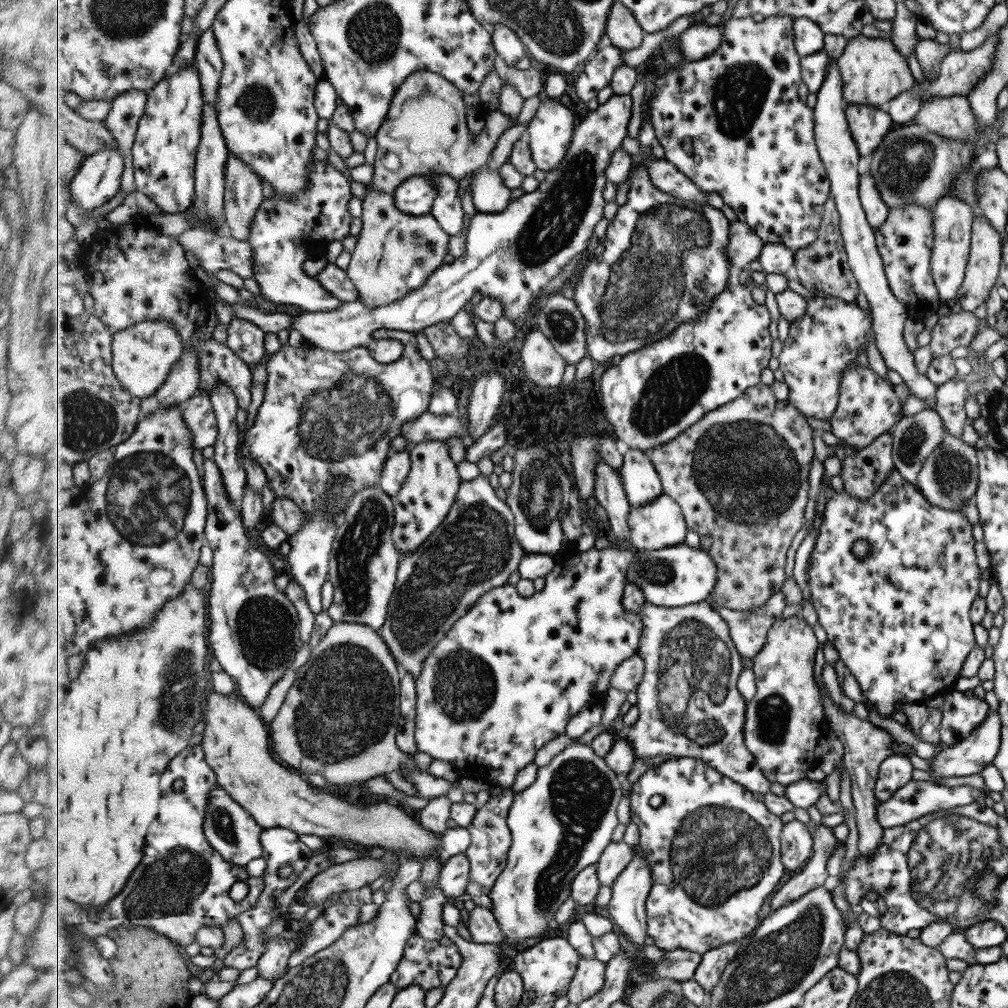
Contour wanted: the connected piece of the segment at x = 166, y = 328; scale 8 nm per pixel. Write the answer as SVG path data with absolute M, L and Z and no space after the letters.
M147 320L114 333L112 365L122 385L131 394L145 399L155 395L167 382L185 350L182 334L171 320Z

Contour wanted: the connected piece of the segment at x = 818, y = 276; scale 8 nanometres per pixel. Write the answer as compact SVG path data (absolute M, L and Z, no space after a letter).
M830 194L823 203L823 212L821 212L821 220L816 233L815 242L805 248L798 249L795 255L799 278L801 278L803 286L814 296L830 296L855 302L855 296L859 292L858 284L853 278L846 259L838 211L834 207L834 200Z

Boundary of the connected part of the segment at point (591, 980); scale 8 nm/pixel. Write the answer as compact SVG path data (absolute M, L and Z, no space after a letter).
M581 956L575 976L571 981L568 1000L577 1006L594 998L603 991L606 983L606 962L594 959L586 959Z

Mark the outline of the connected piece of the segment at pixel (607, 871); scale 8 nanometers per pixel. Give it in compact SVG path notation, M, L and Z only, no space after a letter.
M622 840L611 841L598 862L598 877L602 886L612 887L617 877L629 866L635 855L633 846Z

